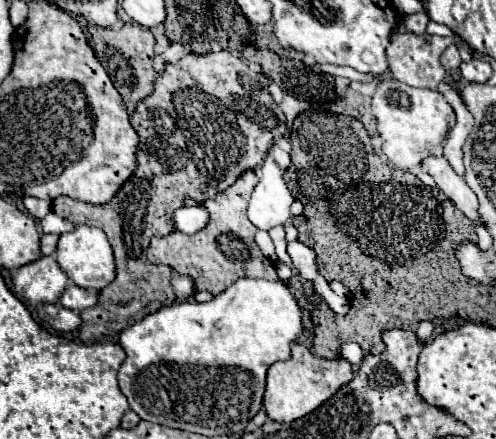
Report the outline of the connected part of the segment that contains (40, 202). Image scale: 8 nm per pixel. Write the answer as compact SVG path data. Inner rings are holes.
M24 197L24 207L28 209L28 213L36 219L44 219L50 211L52 211L52 203L44 201L44 199L36 199L36 197Z

